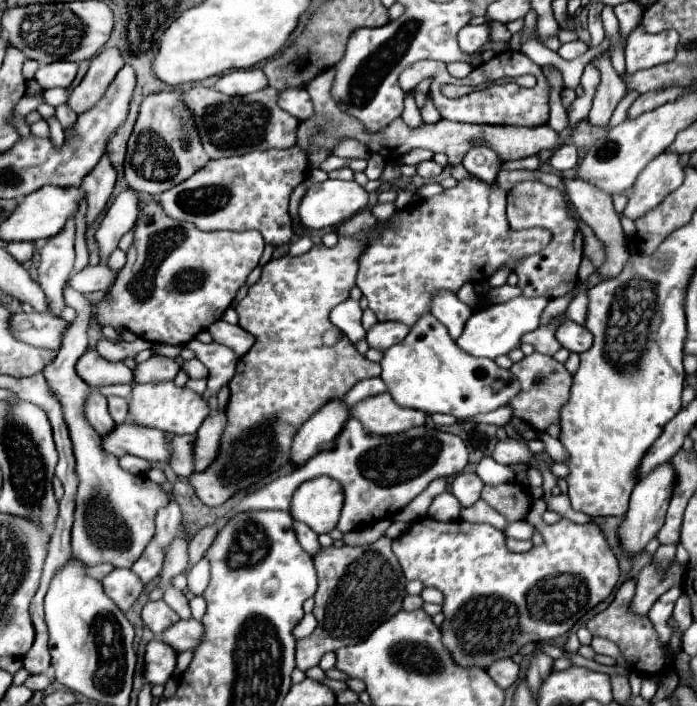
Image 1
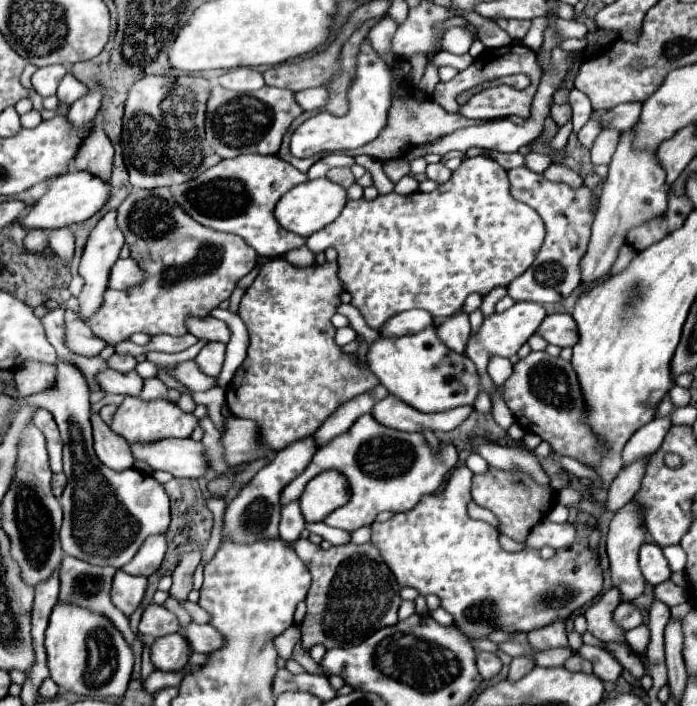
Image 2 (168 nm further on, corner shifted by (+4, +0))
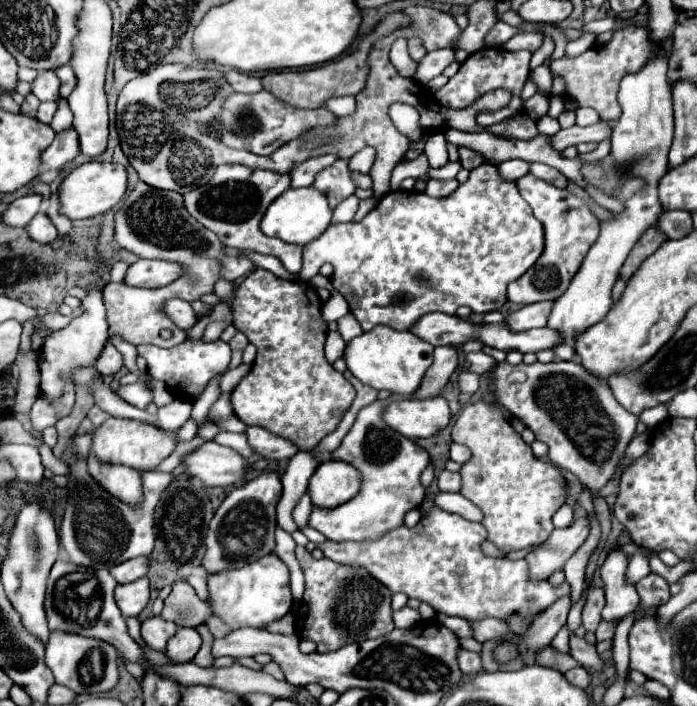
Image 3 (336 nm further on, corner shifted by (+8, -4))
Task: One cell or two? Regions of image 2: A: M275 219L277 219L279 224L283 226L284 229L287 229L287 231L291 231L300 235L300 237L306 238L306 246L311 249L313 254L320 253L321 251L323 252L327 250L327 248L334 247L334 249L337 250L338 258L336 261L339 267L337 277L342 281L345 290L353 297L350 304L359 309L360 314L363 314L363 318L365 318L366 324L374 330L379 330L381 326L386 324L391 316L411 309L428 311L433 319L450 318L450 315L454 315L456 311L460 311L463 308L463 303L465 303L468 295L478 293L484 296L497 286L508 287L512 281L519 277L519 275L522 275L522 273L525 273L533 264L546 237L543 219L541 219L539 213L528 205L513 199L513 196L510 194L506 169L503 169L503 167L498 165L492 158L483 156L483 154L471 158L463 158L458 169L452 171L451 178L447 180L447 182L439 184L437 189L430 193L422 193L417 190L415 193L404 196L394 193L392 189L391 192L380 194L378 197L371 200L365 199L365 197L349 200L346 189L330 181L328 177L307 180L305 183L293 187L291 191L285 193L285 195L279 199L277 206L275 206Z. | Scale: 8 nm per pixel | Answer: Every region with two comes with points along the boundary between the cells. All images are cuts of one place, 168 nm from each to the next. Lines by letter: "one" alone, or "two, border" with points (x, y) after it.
A: two, border (349, 200), (332, 221), (312, 233), (307, 239)

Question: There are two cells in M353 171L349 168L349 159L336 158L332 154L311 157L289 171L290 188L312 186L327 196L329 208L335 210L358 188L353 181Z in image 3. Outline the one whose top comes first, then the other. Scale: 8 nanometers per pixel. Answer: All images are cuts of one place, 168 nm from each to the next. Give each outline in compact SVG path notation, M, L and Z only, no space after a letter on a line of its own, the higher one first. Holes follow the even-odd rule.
M323 154L317 157L311 157L295 165L288 174L291 179L290 188L305 188L312 186L315 176L323 171L323 169L333 164L335 160L335 155Z
M336 158L333 164L315 176L312 187L327 196L331 210L355 194L358 187L353 181L353 171L349 168L349 159Z

